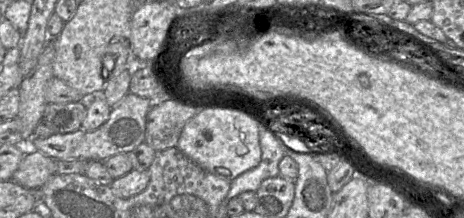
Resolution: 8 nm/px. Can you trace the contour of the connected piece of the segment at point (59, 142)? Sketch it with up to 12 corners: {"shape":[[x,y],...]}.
{"shape":[[127,93],[93,131],[32,137],[54,160],[104,161],[145,141],[152,104]]}

